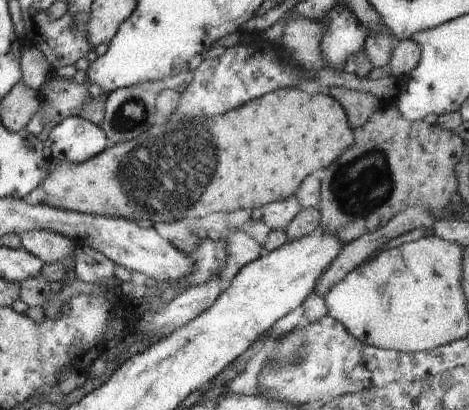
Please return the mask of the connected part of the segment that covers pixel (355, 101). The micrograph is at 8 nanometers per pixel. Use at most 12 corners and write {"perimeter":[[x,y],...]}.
{"perimeter":[[329,88],[352,130],[362,128],[383,102],[368,92]]}

